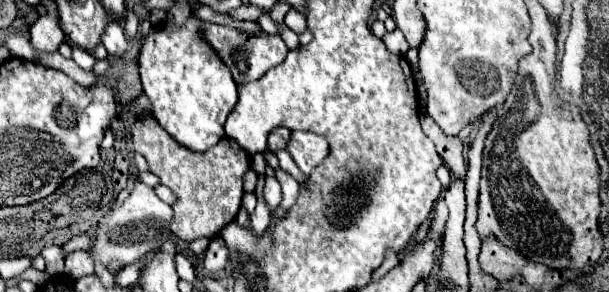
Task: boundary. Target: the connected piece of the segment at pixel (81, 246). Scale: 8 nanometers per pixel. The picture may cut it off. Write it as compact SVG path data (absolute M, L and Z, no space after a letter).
M99 225L92 227L86 233L73 237L70 241L62 245L62 251L64 253L64 257L66 257L69 253L76 250L89 250L97 237L97 232L99 229Z

